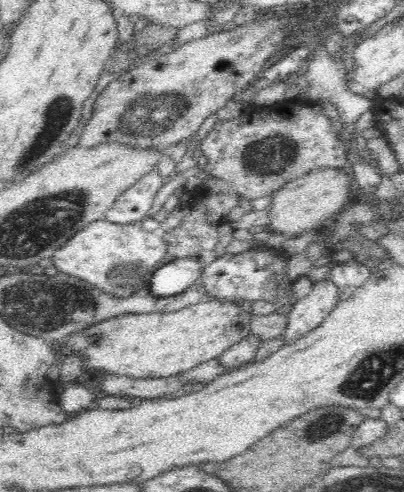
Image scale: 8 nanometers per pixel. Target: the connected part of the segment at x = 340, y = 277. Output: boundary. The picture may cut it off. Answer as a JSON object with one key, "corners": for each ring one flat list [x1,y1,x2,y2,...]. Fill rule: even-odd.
{"corners":[[352,257,346,259,345,262,337,263,323,279,332,281,339,289,339,301,345,301,352,297,356,289,368,281,372,270,373,268,366,263]]}

